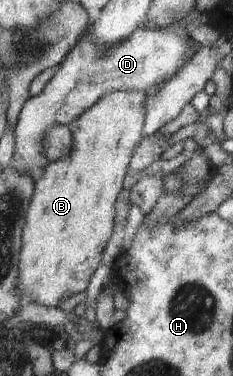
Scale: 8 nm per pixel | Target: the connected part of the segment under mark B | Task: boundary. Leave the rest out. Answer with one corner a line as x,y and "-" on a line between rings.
112,91
71,124
72,150
67,157
49,162
35,189
21,234
17,289
25,302
58,306
73,294
84,292
92,274
100,266
104,247
110,240
115,217
115,202
123,189
127,168
144,137
145,104
148,96
140,91

